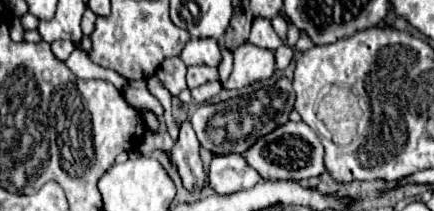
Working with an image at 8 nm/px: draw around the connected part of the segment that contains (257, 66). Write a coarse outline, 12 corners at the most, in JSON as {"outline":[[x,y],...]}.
{"outline":[[251,43],[233,51],[235,67],[225,89],[269,79],[275,55]]}

